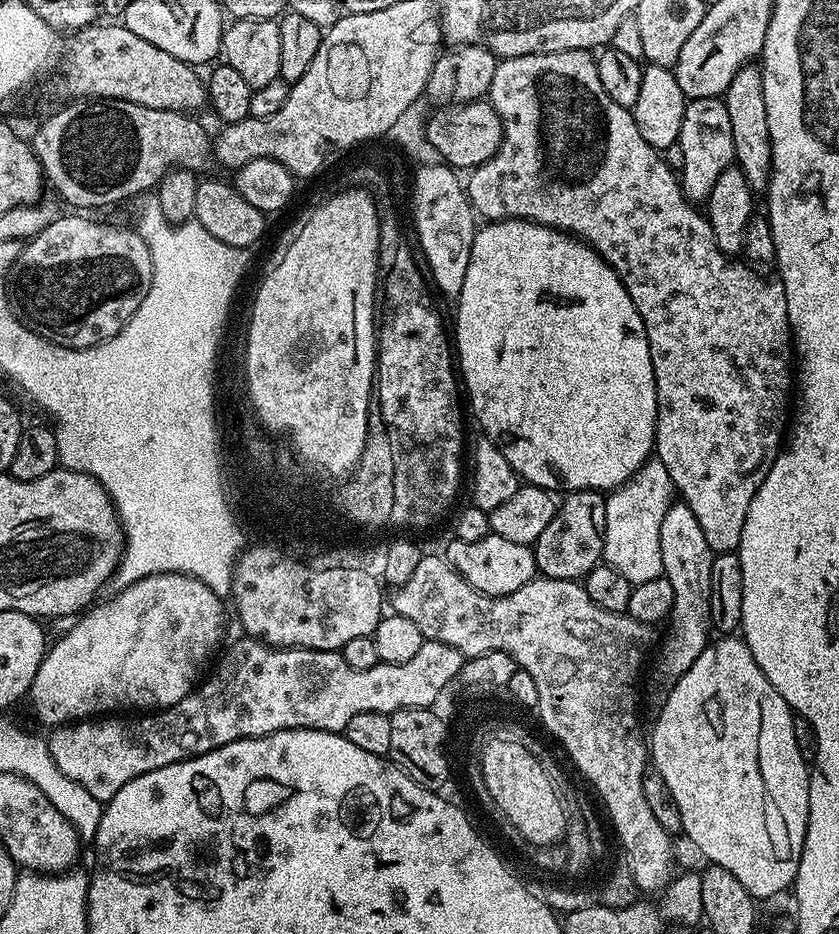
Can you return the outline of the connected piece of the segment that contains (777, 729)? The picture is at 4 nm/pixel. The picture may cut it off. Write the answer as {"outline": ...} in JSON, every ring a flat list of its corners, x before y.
{"outline":[[728,634,723,638,716,638,709,643,702,654,698,654,698,662,678,678,678,682,672,688,667,689,664,705,660,708,660,717,650,732,650,760,666,778,666,786,670,786,670,794,674,794,674,802,678,802,678,814,682,814,683,835,705,856,708,864,717,864,734,874,742,886,757,901,763,902,767,896,776,896,793,887,798,874,798,862,802,858,802,846,806,838,806,826,808,825,808,811,810,810,810,790,808,789,808,777,810,764,802,760,798,745,794,740,794,726,792,725,794,713,788,703,770,686,766,674,758,670,758,662,754,662,754,654,746,647,743,639]]}

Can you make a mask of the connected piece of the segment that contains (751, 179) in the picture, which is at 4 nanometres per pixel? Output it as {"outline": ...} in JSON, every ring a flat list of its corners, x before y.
{"outline":[[751,63,740,68,738,74,734,74,728,89,724,91,722,99,726,111,730,113,730,130,734,133,735,167,740,168,742,174,746,174,746,182,751,186,753,193,763,193,767,189,768,179,772,177,772,151,770,150,770,130,766,126,766,98,762,90,762,74,759,67]]}

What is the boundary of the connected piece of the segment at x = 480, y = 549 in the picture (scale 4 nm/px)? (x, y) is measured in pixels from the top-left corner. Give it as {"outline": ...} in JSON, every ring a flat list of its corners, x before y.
{"outline":[[489,535,478,542,462,542,455,538,449,539,446,559,474,590,485,592,488,596,505,596,514,594,518,586,526,586,526,582,535,580,536,571,535,551,527,544,510,542,506,538]]}

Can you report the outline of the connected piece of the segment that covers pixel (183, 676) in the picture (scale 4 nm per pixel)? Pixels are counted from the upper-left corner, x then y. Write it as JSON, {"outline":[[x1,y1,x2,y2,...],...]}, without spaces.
{"outline":[[163,572,117,593,113,600,89,607,77,624,45,651,42,666,34,674,30,701,33,714,47,726,100,718,117,710,174,706,196,687,208,655,221,647,223,603,198,578]]}

